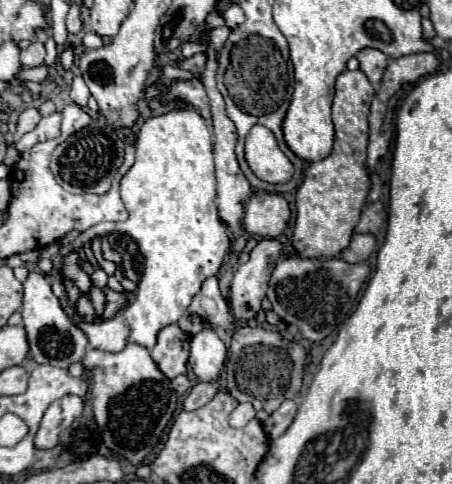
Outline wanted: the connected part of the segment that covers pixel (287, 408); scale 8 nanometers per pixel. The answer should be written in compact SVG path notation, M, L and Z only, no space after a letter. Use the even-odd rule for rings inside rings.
M285 400L285 402L263 422L265 434L267 434L271 440L275 440L277 436L281 436L281 434L289 428L289 424L293 422L295 412L297 412L297 404L295 404L293 400Z

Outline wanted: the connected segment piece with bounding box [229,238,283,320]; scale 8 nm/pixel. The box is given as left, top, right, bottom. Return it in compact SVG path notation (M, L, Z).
M277 238L259 240L245 264L241 264L231 282L231 312L239 320L253 320L261 310L271 272L281 256L283 244Z

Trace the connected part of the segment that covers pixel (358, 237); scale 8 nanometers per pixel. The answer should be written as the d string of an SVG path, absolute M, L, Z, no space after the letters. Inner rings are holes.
M353 234L351 244L341 252L345 262L365 262L371 252L375 250L375 236L373 234Z

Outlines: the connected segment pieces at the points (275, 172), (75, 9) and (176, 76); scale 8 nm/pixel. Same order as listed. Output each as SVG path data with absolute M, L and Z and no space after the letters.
M253 126L245 142L245 158L255 176L269 184L285 184L293 176L293 164L281 152L273 132L265 126Z
M71 6L71 10L69 10L66 16L66 27L69 36L73 36L73 34L79 34L81 32L83 26L83 22L81 19L81 12L79 12L79 6Z
M175 65L163 67L162 73L164 76L172 80L187 80L187 78L195 78L195 74L187 72L187 70L181 70L181 68Z

